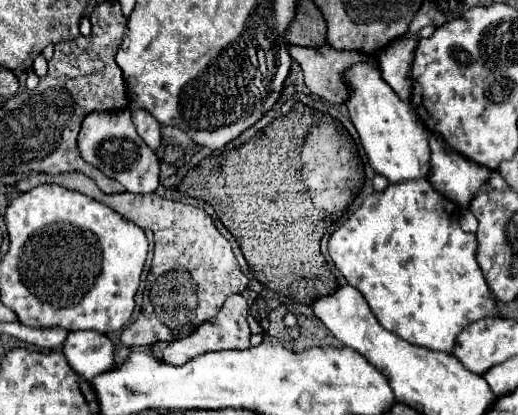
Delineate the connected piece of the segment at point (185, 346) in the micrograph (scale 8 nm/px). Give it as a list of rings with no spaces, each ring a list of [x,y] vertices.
[[[235,294],[235,296],[229,296],[221,308],[221,312],[215,316],[215,320],[209,320],[207,324],[199,326],[191,336],[187,338],[181,338],[181,340],[175,340],[171,342],[165,350],[163,350],[163,360],[167,364],[173,364],[173,366],[183,366],[185,362],[189,362],[191,358],[195,356],[201,356],[201,354],[207,354],[207,352],[215,352],[215,350],[243,350],[243,348],[249,348],[249,324],[247,324],[247,314],[249,314],[249,308],[247,308],[247,302],[241,294]]]

